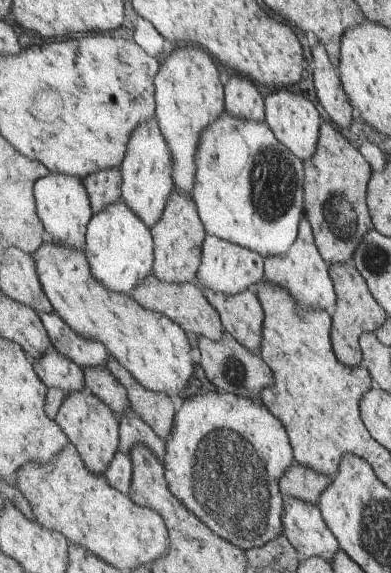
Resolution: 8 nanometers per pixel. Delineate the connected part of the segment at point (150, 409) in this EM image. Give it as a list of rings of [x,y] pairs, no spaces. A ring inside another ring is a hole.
[[[113,354],[108,357],[107,368],[127,388],[131,407],[162,437],[173,433],[178,401],[165,392],[145,387]]]

